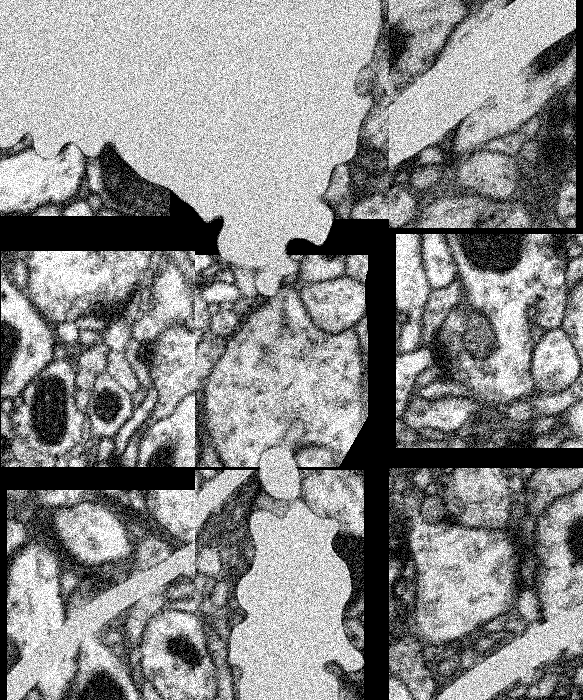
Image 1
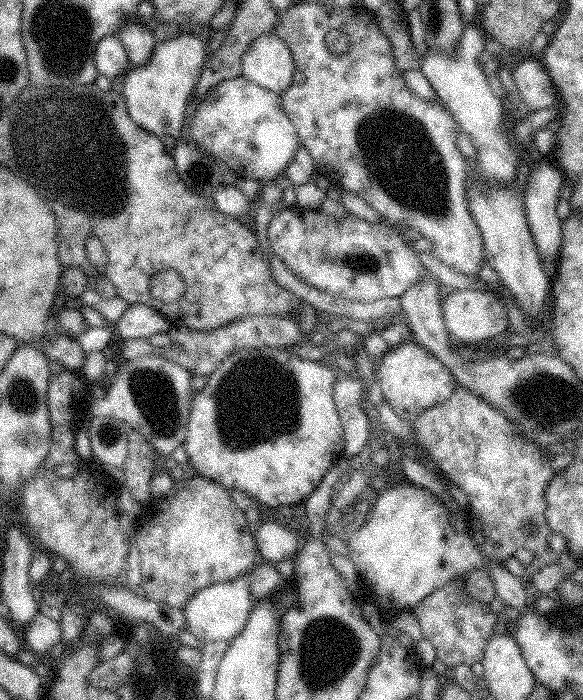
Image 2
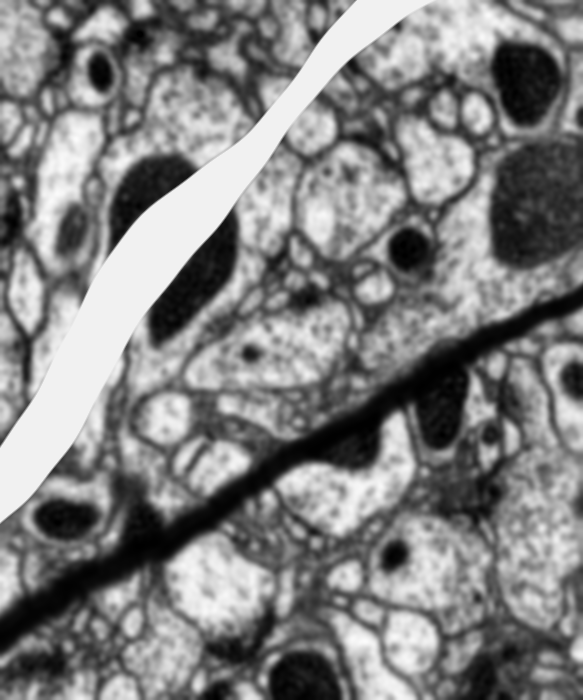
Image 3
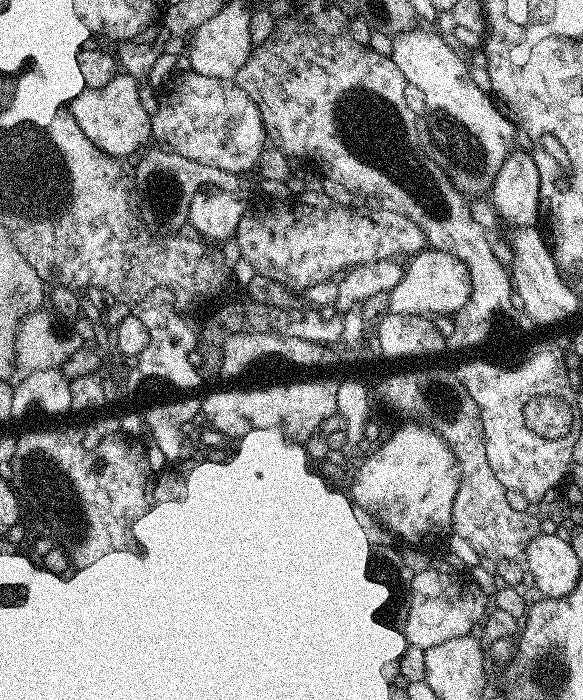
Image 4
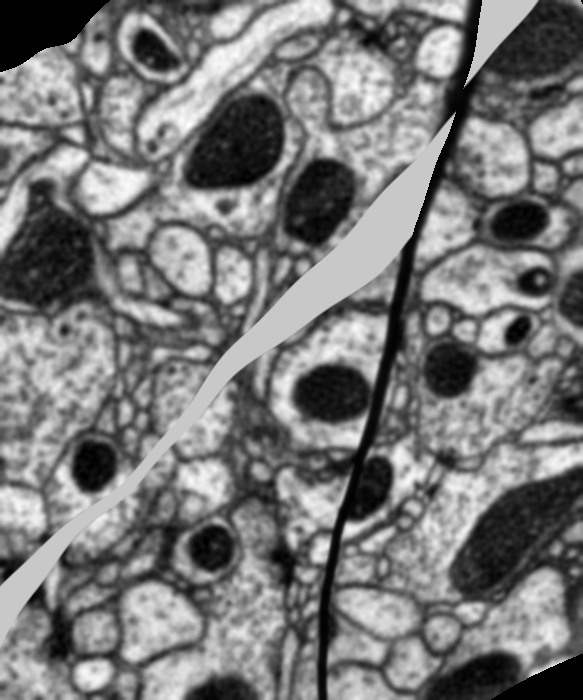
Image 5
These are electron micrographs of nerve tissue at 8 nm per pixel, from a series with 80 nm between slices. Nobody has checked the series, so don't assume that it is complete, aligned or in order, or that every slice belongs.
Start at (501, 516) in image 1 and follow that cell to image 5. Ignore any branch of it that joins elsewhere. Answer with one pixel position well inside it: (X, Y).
(329, 204)

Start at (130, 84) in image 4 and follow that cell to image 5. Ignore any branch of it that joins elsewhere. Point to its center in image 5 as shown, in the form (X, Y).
(160, 617)

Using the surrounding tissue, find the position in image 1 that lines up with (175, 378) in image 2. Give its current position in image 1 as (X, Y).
(21, 423)

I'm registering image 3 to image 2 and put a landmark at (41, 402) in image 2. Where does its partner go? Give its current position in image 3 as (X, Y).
(555, 398)

